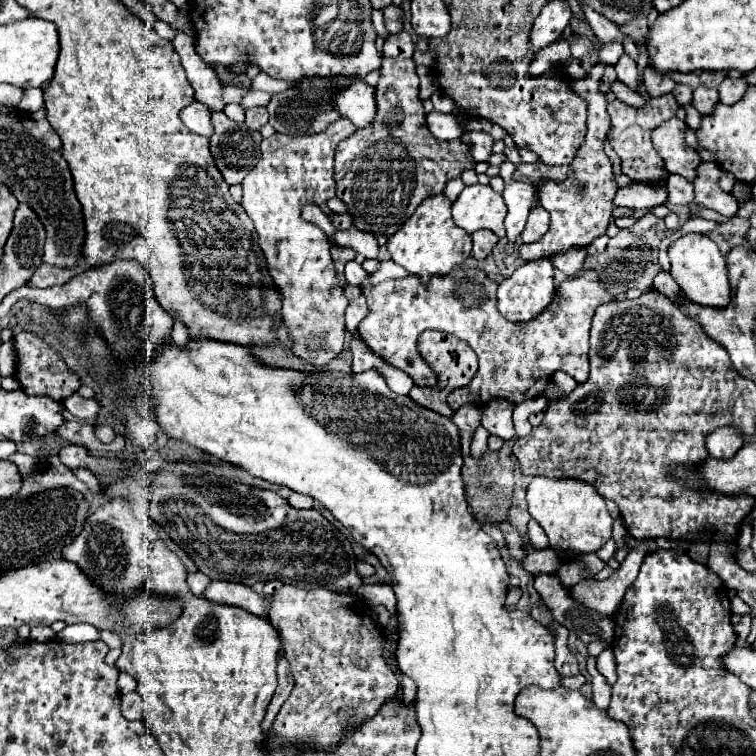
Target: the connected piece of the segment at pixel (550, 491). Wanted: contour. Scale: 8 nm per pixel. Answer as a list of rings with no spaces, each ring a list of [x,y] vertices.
[[[534,476],[527,488],[528,511],[548,536],[549,547],[561,558],[566,554],[596,552],[612,536],[612,516],[600,492],[578,478],[544,478]]]

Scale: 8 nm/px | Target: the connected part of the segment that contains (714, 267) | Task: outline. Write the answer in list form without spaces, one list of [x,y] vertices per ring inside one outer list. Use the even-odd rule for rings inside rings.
[[[684,234],[678,240],[674,240],[668,248],[670,258],[670,272],[674,280],[678,282],[680,290],[698,304],[712,306],[712,308],[724,308],[730,302],[730,286],[726,276],[726,260],[720,254],[714,240],[706,234]]]

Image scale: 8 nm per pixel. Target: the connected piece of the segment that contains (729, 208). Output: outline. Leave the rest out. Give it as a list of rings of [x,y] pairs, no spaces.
[[[702,162],[696,168],[698,176],[694,180],[694,188],[696,188],[696,198],[694,202],[706,208],[712,208],[716,212],[720,212],[722,216],[734,216],[738,212],[738,202],[732,198],[732,194],[724,192],[718,186],[718,178],[720,178],[720,168],[712,166],[712,162]]]

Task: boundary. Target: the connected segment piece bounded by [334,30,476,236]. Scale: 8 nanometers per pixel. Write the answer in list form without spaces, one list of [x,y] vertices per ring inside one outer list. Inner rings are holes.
[[[406,30],[398,34],[390,34],[384,42],[384,58],[382,58],[382,76],[376,86],[376,102],[380,106],[376,114],[376,122],[368,126],[368,130],[356,130],[352,138],[346,138],[336,148],[336,188],[338,198],[348,204],[350,214],[354,216],[354,226],[372,232],[378,236],[392,236],[406,218],[410,218],[416,206],[432,196],[440,194],[450,178],[458,178],[464,170],[474,168],[472,156],[468,154],[468,146],[462,140],[438,140],[426,126],[426,116],[422,110],[422,102],[418,96],[418,74],[412,62],[414,42]]]

